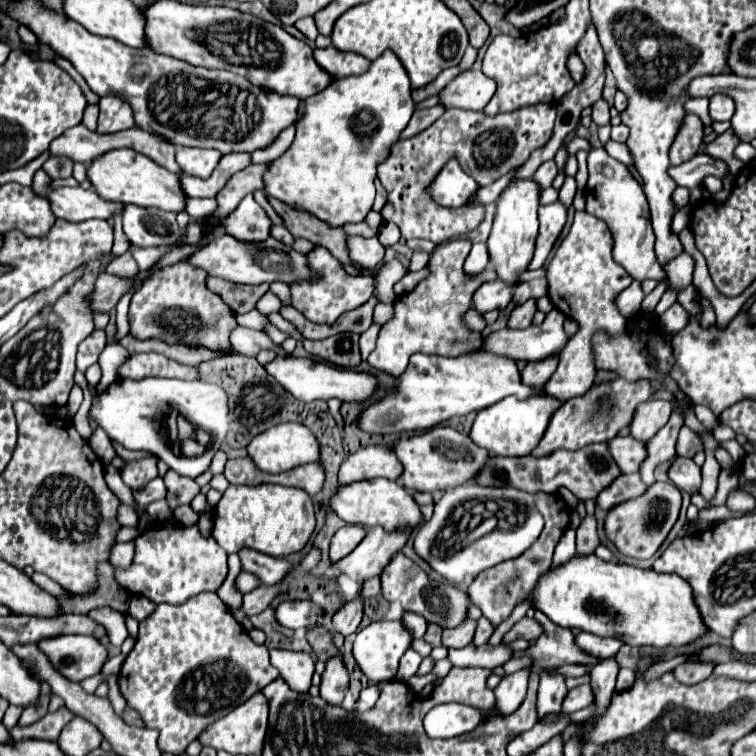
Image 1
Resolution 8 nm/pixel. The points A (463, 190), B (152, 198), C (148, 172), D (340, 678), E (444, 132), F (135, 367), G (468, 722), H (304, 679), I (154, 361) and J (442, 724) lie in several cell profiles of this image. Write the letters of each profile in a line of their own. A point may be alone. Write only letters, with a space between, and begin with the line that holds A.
A
B C
D
E
F I
G J
H

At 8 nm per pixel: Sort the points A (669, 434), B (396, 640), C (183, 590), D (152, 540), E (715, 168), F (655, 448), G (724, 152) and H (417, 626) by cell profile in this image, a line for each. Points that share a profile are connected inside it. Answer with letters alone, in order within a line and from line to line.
A F
B
C D
E
G
H

